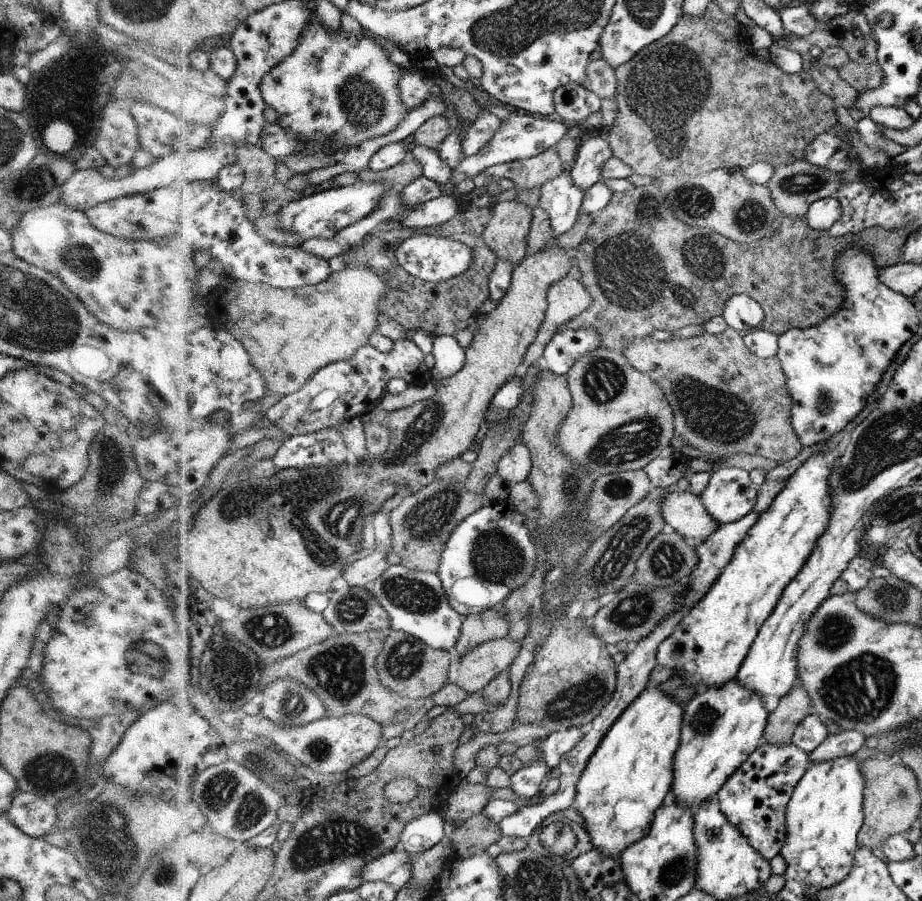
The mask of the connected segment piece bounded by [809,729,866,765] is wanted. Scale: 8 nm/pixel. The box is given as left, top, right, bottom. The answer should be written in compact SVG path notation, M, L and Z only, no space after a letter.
M841 730L839 734L830 734L818 746L816 750L809 754L810 765L824 760L834 760L842 756L854 755L863 745L865 745L866 736L858 730Z

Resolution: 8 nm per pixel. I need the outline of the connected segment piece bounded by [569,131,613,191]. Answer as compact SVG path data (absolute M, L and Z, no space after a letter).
M591 131L590 137L579 143L574 163L569 167L574 186L586 191L597 184L602 176L604 164L612 157L608 140Z

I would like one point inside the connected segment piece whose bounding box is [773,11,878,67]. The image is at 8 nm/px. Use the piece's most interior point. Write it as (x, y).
(852, 32)

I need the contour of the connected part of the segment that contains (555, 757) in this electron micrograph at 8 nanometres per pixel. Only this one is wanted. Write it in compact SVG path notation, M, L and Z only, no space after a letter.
M572 726L566 730L554 731L546 738L541 749L550 770L560 765L562 758L582 740L585 732L586 727Z

